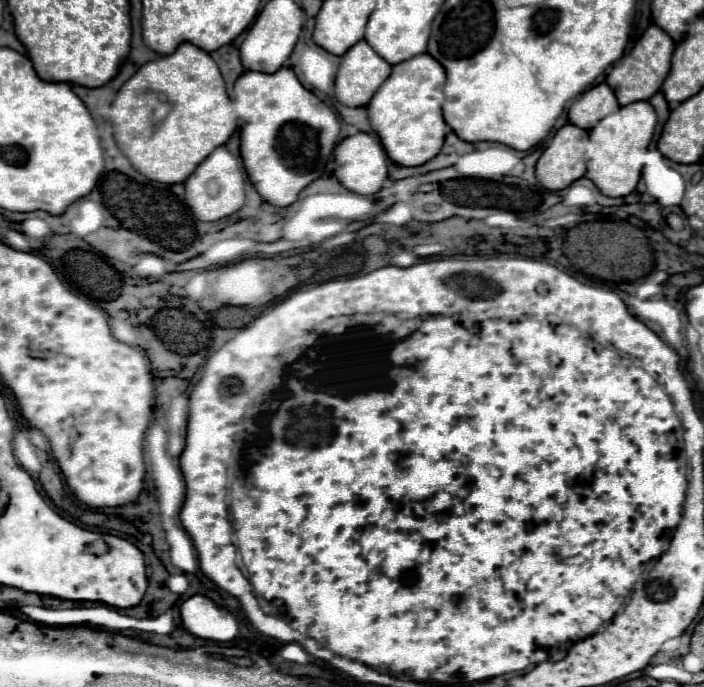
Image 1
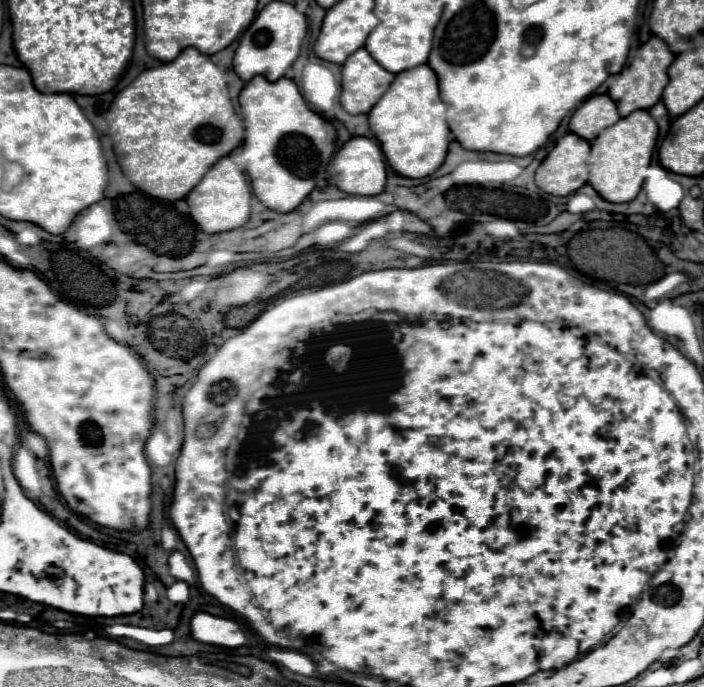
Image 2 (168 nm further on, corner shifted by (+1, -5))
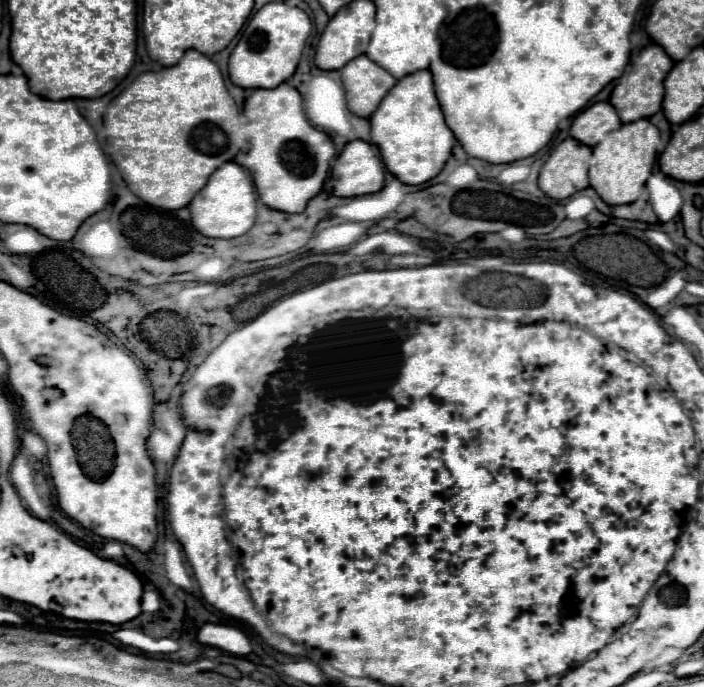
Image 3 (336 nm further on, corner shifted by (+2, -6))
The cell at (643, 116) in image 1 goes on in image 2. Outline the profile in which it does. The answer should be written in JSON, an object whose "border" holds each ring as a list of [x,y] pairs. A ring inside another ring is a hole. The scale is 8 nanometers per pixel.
{"border":[[[634,111],[628,117],[622,117],[618,123],[614,123],[614,127],[606,127],[606,131],[602,131],[598,135],[598,139],[592,141],[596,159],[590,165],[588,183],[600,193],[602,199],[606,199],[610,203],[632,201],[642,187],[644,169],[650,165],[656,139],[658,139],[658,125],[650,117],[648,111]]]}

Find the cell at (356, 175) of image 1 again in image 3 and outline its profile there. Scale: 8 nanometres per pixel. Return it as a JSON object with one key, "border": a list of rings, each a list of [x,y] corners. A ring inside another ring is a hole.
{"border":[[[353,140],[335,158],[331,176],[333,194],[353,198],[379,192],[383,188],[385,166],[377,156],[373,144],[365,140]]]}

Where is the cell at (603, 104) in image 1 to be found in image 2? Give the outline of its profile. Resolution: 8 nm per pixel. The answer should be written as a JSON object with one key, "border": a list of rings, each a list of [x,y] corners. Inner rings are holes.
{"border":[[[592,95],[570,117],[570,131],[592,141],[602,129],[614,125],[618,119],[618,109],[608,95]]]}

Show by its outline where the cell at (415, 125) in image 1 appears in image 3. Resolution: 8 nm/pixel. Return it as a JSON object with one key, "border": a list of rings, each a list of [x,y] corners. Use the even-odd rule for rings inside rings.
{"border":[[[421,70],[401,78],[379,104],[371,120],[371,142],[379,148],[387,170],[403,184],[425,184],[435,178],[455,146],[455,136],[443,120],[441,106],[433,92],[429,70]]]}

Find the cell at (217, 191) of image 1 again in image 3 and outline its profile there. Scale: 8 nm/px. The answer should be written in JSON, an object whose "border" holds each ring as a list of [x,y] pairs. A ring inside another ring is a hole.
{"border":[[[225,162],[221,168],[217,168],[207,186],[191,200],[191,224],[193,228],[209,238],[237,238],[251,230],[255,224],[255,188],[253,178],[235,162]]]}

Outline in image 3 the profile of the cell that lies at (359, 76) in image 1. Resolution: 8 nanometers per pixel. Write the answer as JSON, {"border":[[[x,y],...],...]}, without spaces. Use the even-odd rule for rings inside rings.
{"border":[[[357,56],[341,70],[341,80],[347,92],[347,106],[355,116],[369,118],[383,96],[397,82],[389,72],[377,66],[367,56]]]}

